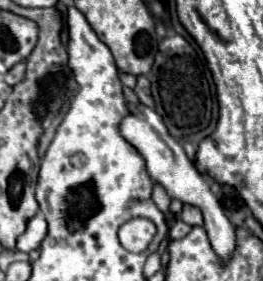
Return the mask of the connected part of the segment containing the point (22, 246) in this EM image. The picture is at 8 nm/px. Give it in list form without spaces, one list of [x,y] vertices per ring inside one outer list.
[[[37,212],[37,214],[29,220],[25,232],[17,238],[17,250],[21,250],[21,252],[37,250],[39,244],[41,244],[41,240],[45,238],[45,234],[47,234],[47,222],[45,222],[43,214]]]

